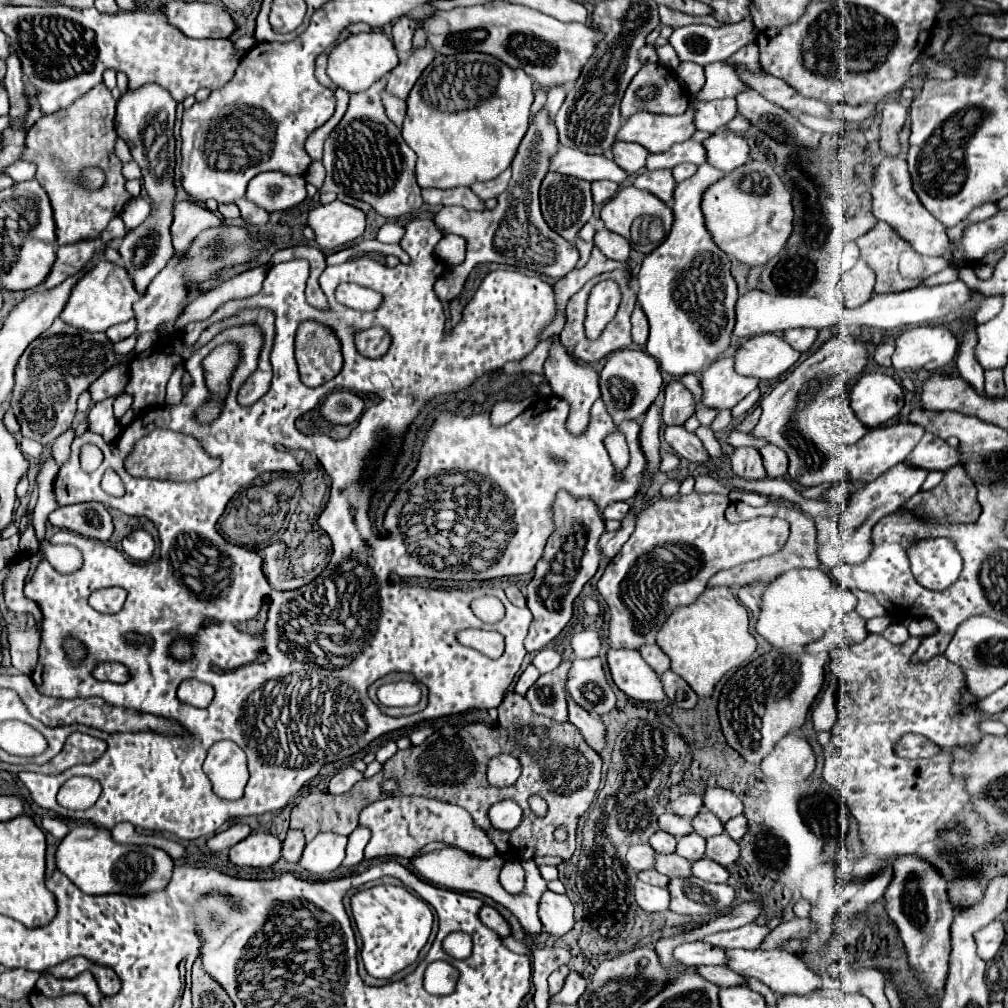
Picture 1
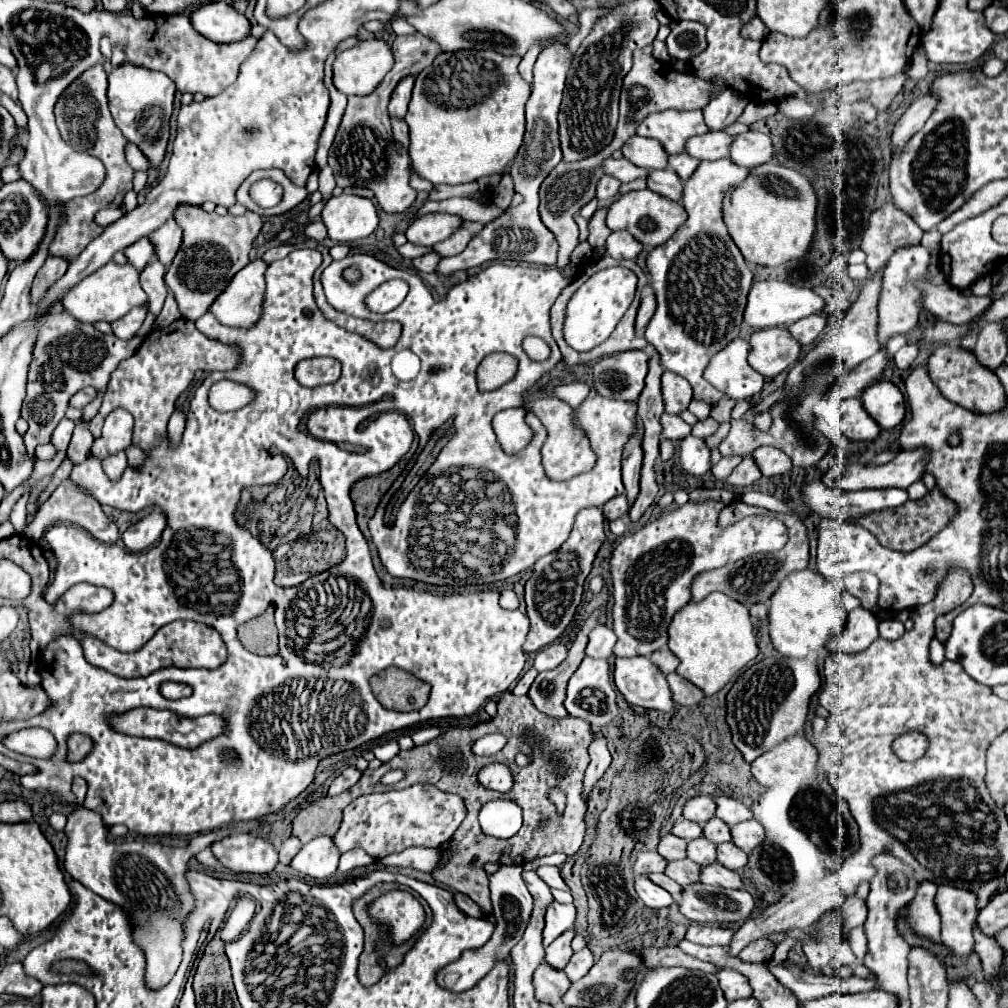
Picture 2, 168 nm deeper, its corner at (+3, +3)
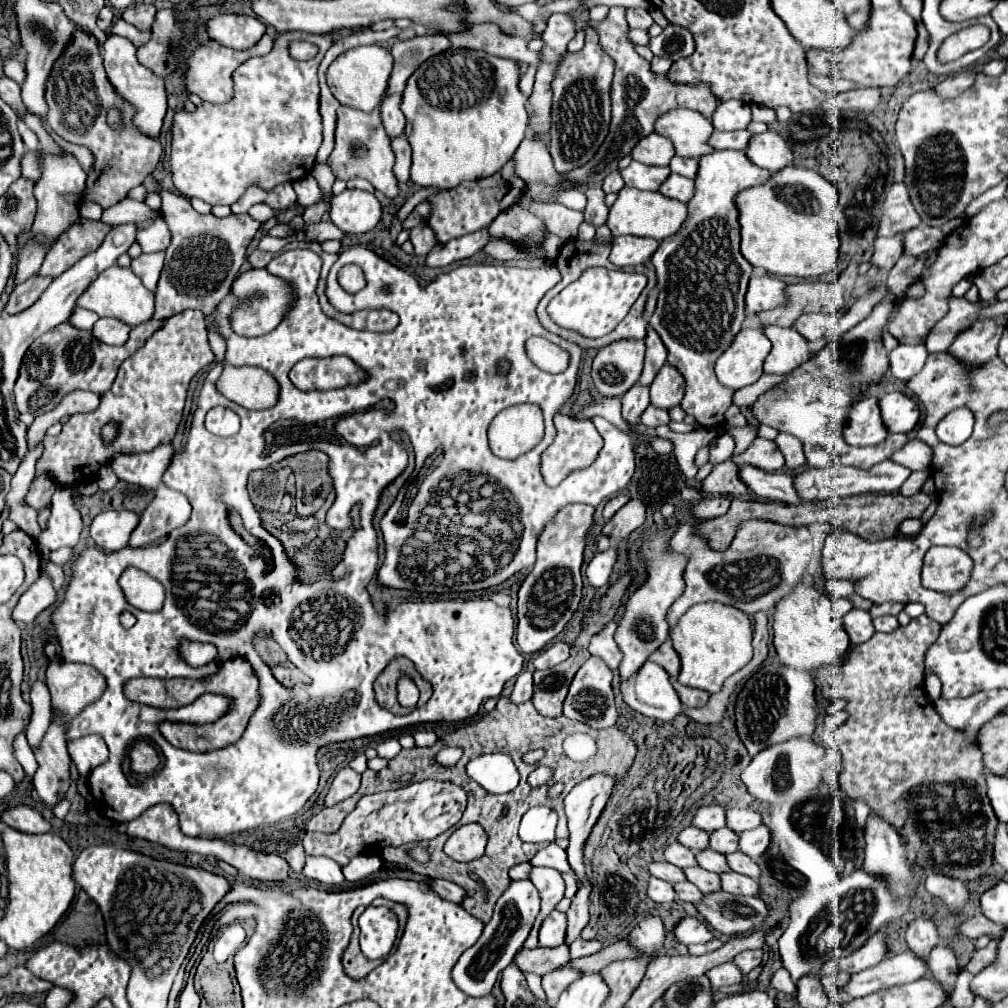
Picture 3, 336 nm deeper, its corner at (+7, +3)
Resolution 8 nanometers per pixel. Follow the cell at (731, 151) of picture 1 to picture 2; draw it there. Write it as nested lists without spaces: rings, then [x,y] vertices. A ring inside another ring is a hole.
[[[748,131],[734,137],[730,159],[742,167],[754,169],[772,159],[772,139],[760,131]]]

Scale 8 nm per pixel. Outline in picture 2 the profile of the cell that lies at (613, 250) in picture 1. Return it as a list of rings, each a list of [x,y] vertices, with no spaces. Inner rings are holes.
[[[614,231],[608,241],[606,241],[606,253],[614,257],[616,261],[620,259],[636,259],[638,253],[642,251],[642,243],[636,241],[630,233],[626,231]]]

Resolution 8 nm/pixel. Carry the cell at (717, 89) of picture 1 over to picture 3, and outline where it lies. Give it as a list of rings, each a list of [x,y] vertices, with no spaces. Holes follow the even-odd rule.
[[[672,109],[664,113],[654,123],[654,133],[668,137],[674,143],[676,155],[680,157],[702,157],[712,149],[706,145],[710,133],[714,131],[712,123],[698,111]]]

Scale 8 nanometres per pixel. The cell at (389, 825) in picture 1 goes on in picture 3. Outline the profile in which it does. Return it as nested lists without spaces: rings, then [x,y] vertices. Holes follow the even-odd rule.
[[[420,781],[420,783],[408,783],[400,789],[394,791],[384,791],[384,793],[374,793],[366,795],[356,803],[356,809],[346,815],[344,823],[336,833],[306,833],[302,837],[302,845],[306,855],[326,855],[332,857],[336,863],[346,865],[348,859],[364,853],[364,855],[380,855],[382,849],[386,847],[400,847],[404,843],[418,843],[418,841],[428,841],[456,825],[466,809],[466,793],[454,785],[454,783],[442,783],[442,781]]]

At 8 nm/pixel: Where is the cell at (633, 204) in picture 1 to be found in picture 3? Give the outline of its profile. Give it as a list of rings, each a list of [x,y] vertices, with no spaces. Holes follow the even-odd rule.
[[[624,187],[618,193],[618,199],[614,201],[614,205],[610,207],[606,225],[610,227],[614,237],[636,235],[636,237],[652,237],[656,241],[664,241],[666,237],[674,235],[680,229],[684,219],[686,219],[686,205],[684,203],[662,197],[662,193],[658,193],[658,191],[638,191],[638,189]]]

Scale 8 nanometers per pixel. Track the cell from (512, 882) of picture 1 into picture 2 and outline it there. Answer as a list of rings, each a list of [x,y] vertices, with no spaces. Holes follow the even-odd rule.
[[[502,865],[500,871],[496,871],[494,875],[490,875],[490,891],[492,891],[492,905],[494,905],[494,917],[496,917],[496,929],[492,933],[492,937],[488,939],[488,943],[484,943],[478,949],[470,949],[464,951],[462,957],[450,965],[446,965],[440,973],[438,973],[438,983],[450,991],[468,991],[472,989],[482,977],[486,977],[486,973],[498,963],[498,961],[506,961],[512,947],[522,939],[524,929],[530,921],[530,913],[532,913],[532,895],[522,879],[522,865]]]

